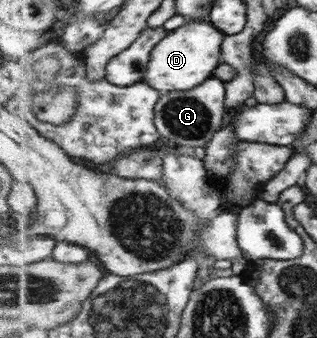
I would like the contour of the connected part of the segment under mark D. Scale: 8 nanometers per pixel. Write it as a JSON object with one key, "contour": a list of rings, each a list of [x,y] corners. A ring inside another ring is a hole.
{"contour":[[[191,20],[186,26],[170,31],[152,50],[144,80],[162,94],[168,91],[189,91],[200,87],[222,64],[222,43],[227,35],[202,20]]]}

